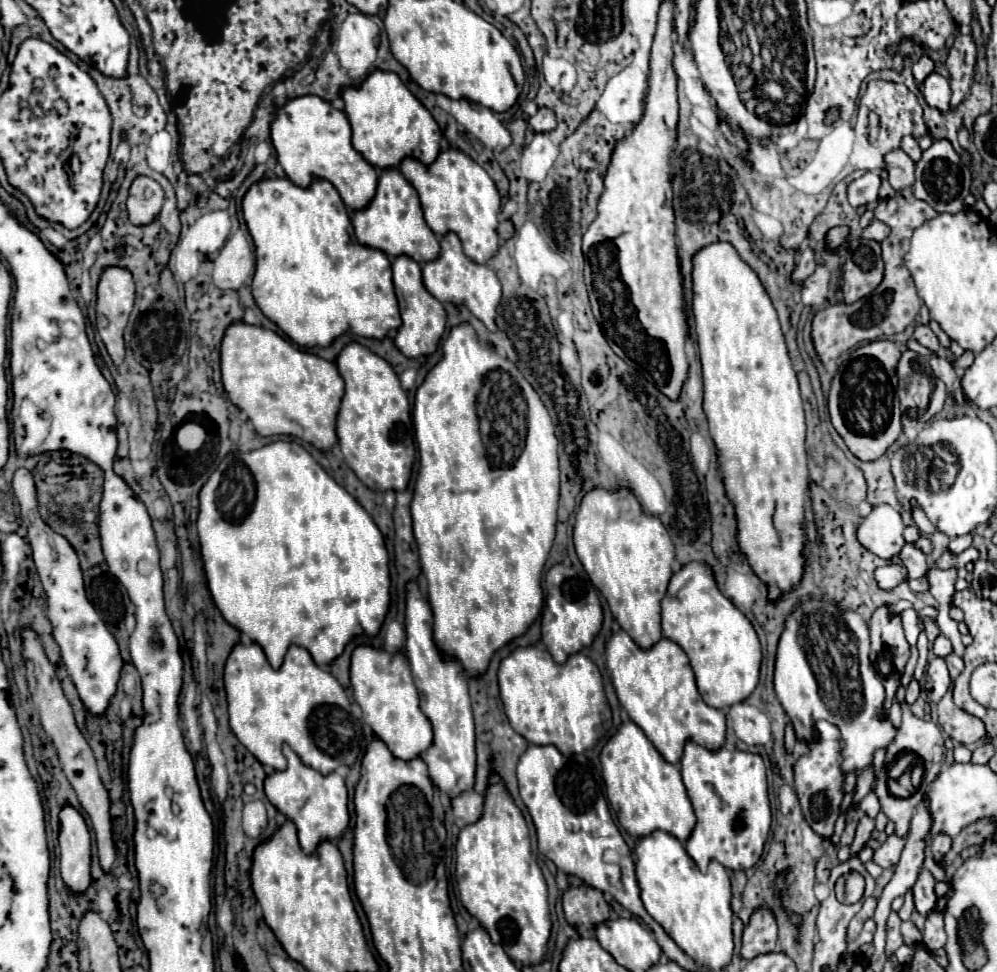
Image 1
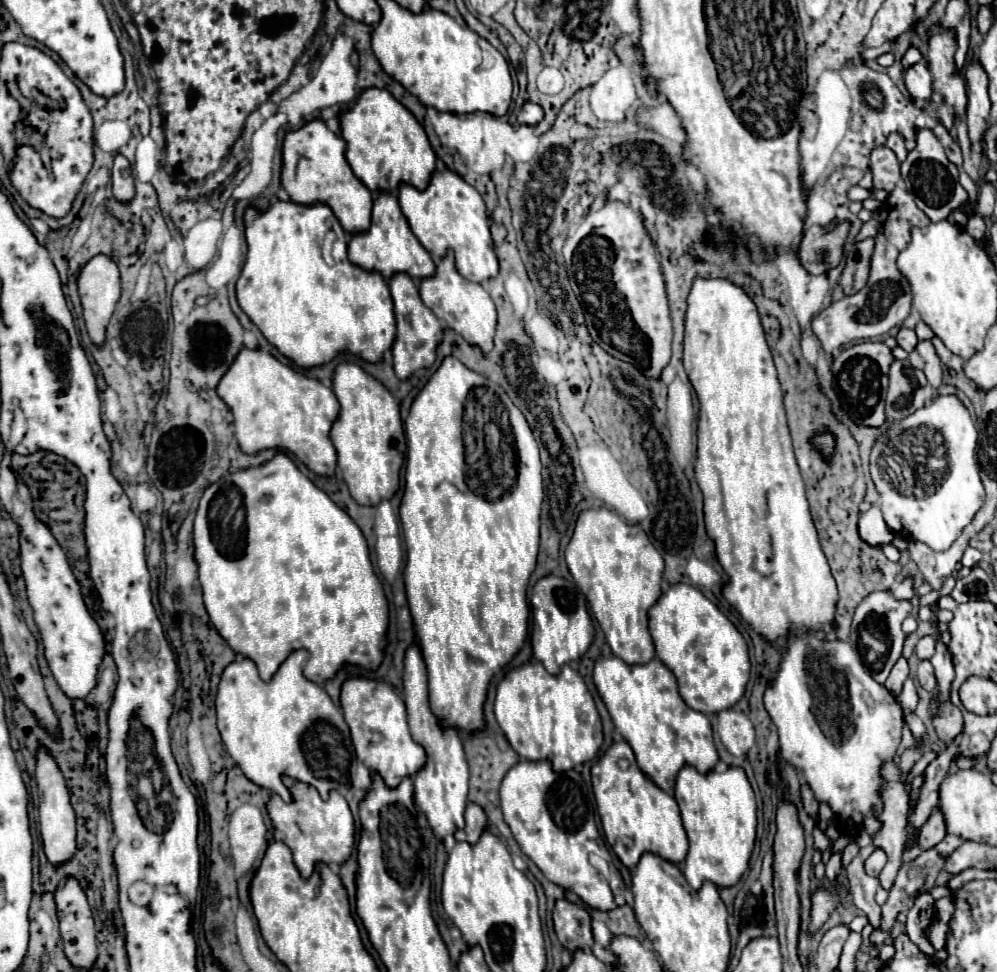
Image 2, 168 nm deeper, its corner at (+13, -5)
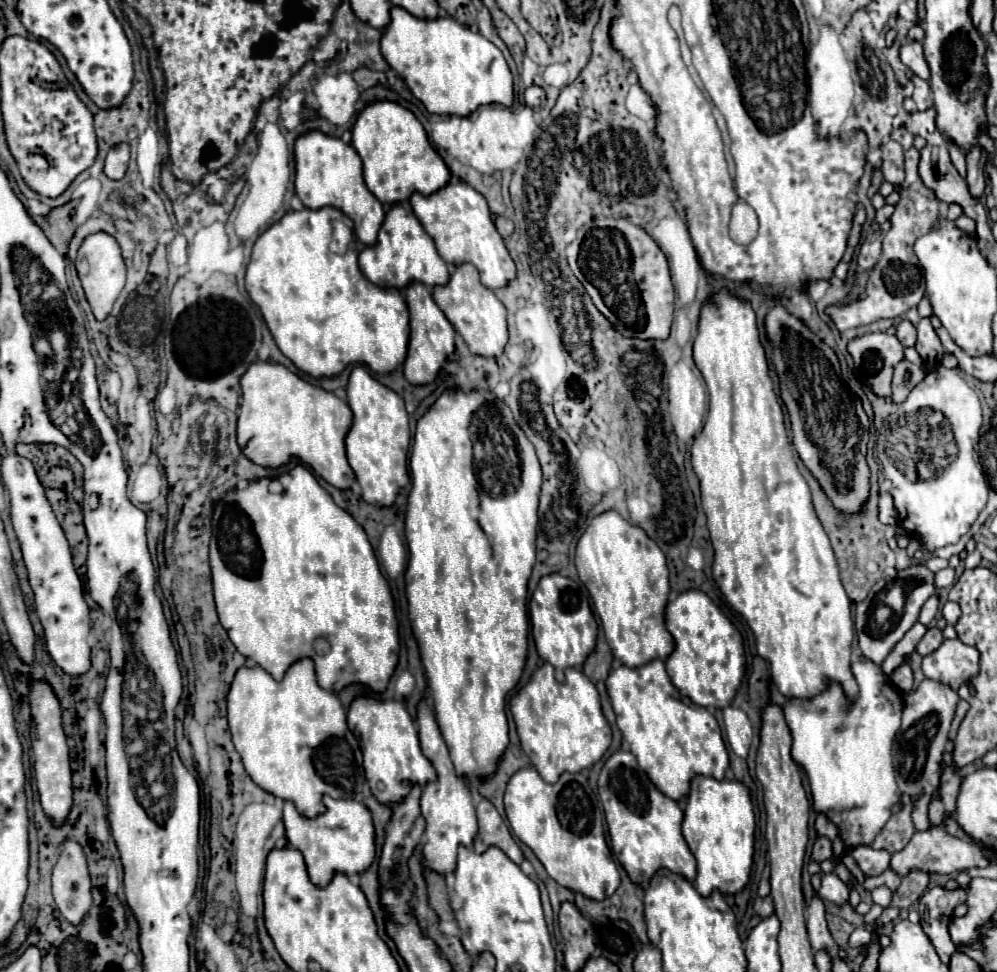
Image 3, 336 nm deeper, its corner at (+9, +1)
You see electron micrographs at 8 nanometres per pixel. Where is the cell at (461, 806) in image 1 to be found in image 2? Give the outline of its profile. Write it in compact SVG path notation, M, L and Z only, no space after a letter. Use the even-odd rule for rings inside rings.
M468 802L468 804L466 804L466 812L464 812L464 820L466 820L464 830L458 830L458 832L454 834L454 838L474 844L474 842L480 838L482 830L488 826L488 820L484 818L484 810L480 810L480 806Z

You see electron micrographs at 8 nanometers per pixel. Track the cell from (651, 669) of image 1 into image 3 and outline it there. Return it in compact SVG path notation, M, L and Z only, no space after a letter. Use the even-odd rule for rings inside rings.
M652 660L642 668L620 666L610 672L606 686L630 752L662 794L672 800L684 800L692 778L698 774L724 780L730 760L716 718L674 688L662 660Z

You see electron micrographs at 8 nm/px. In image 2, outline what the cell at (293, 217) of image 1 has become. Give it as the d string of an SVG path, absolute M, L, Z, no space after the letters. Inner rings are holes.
M278 200L270 204L266 212L248 206L244 212L244 228L248 254L236 282L236 298L240 308L260 328L272 346L302 368L326 364L340 352L356 354L368 362L378 362L382 358L384 350L392 346L396 336L396 320L392 314L388 284L380 272L368 272L356 264L350 264L346 256L346 234L326 204L296 204L292 200ZM330 230L336 232L332 256L338 260L334 266L328 266L322 258L322 242Z

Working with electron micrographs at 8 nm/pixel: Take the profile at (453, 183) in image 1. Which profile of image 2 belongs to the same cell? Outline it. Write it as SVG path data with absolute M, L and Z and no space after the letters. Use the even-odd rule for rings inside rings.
M436 170L426 190L418 190L410 184L400 184L398 200L412 232L434 258L442 258L446 250L452 248L456 268L464 278L472 282L482 282L498 274L498 258L494 254L490 238L488 212L484 200L478 194L478 190L470 186L460 174L452 170Z

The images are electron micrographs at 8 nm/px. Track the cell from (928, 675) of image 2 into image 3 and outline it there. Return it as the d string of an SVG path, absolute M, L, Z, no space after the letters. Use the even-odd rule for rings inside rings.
M958 638L944 640L936 652L922 660L924 676L950 686L952 690L958 690L962 684L970 684L970 680L978 674L978 668L980 652Z

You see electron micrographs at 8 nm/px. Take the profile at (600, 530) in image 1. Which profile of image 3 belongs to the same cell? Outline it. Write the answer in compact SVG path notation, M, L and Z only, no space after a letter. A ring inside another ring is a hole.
M614 510L596 516L578 540L576 568L594 600L612 654L624 666L638 668L672 654L674 638L664 624L670 592L666 556L642 528L628 524Z

